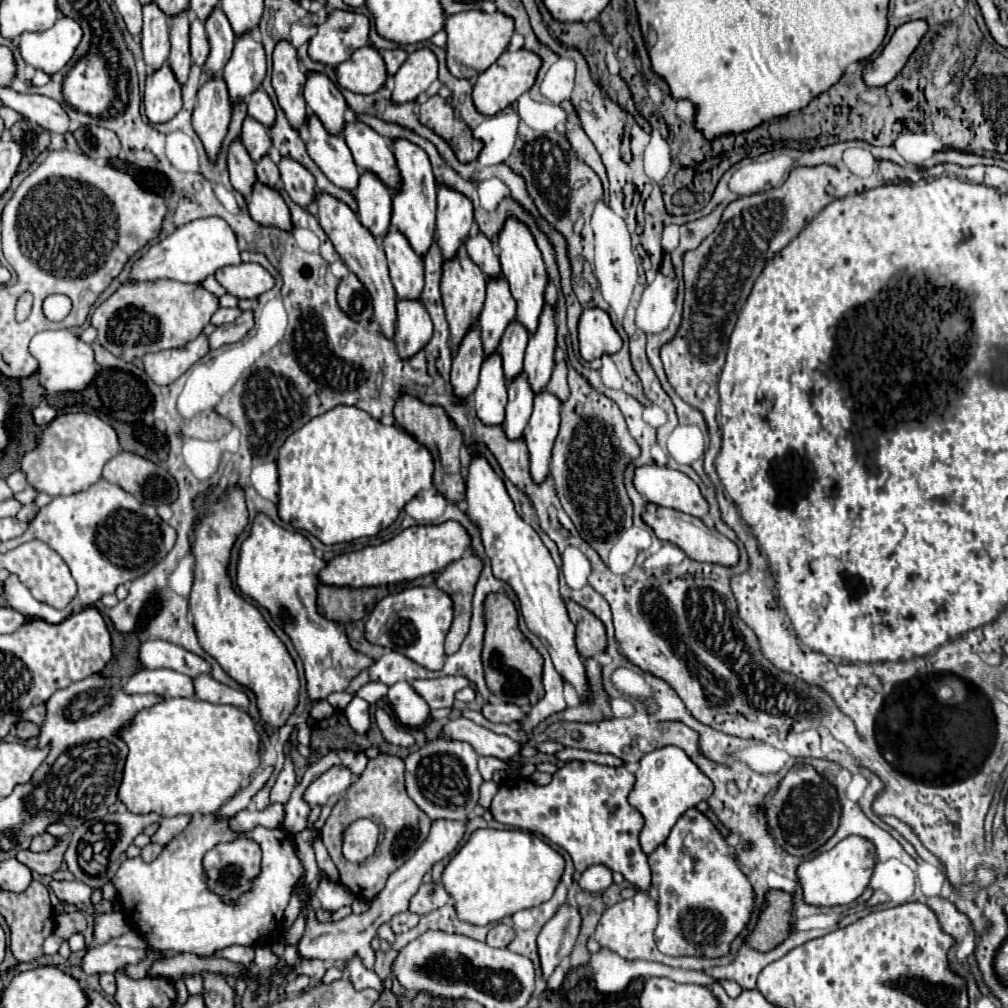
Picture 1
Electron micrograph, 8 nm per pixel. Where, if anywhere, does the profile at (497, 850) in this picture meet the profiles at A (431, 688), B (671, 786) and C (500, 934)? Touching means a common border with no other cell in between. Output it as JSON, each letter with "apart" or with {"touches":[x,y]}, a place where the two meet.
{"A":"apart","B":"apart","C":{"touches":[509,927]}}

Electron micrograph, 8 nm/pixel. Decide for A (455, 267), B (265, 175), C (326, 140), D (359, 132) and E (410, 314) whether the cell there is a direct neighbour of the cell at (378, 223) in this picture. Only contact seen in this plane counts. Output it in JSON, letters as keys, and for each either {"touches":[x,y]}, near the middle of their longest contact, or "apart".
{"A":"apart","B":"apart","C":{"touches":[357,182]},"D":{"touches":[378,178]},"E":"apart"}

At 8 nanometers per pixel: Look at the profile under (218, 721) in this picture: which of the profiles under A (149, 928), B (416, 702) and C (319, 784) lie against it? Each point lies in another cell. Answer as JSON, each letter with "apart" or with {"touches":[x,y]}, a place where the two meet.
{"A":{"touches":[204,815]},"B":"apart","C":"apart"}

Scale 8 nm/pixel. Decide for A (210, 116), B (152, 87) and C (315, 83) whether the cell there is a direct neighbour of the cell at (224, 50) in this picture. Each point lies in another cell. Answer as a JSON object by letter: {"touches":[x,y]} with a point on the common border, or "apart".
{"A":{"touches":[212,76]},"B":"apart","C":"apart"}

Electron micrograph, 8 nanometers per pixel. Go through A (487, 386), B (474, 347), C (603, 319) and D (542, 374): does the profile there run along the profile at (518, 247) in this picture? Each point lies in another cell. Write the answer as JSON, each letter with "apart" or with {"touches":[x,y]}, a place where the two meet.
{"A":"apart","B":"apart","C":"apart","D":{"touches":[538,317]}}

